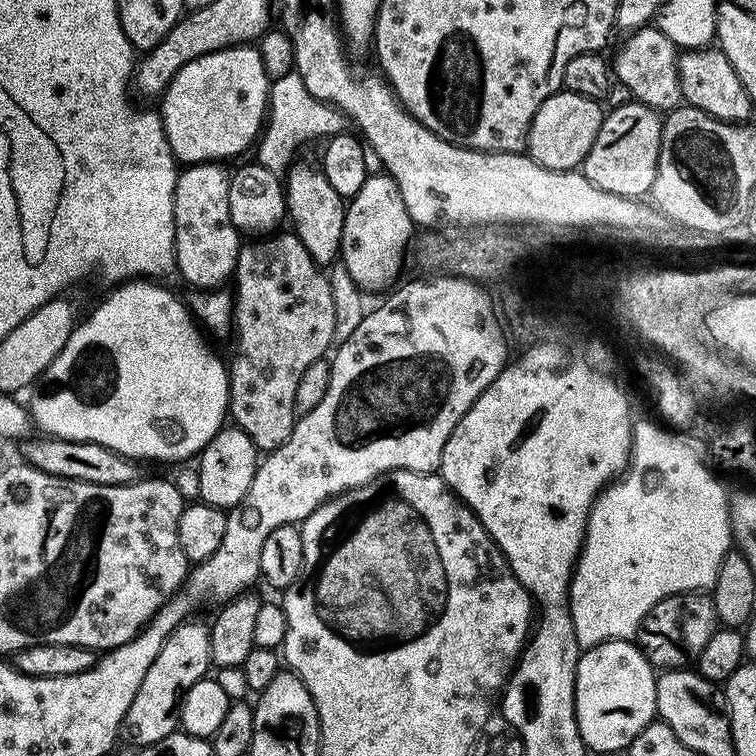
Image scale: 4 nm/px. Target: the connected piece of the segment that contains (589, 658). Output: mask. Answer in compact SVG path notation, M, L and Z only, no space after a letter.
M604 640L581 651L576 667L574 706L584 747L593 753L623 753L628 749L644 727L657 719L657 677L644 651L632 640Z

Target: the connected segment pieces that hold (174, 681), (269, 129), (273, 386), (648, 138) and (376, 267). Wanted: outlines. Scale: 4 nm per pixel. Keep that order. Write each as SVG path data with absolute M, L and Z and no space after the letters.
M196 618L179 624L170 634L170 638L166 638L158 658L154 658L154 666L146 670L146 678L142 678L142 686L124 719L123 731L126 736L128 732L136 746L162 742L162 738L177 731L180 701L183 700L186 690L190 690L194 682L205 679L213 667L208 629L207 623L199 624Z
M288 70L288 73L282 75L277 82L275 79L269 85L269 111L266 120L256 148L256 160L279 177L291 167L295 159L293 156L300 144L316 136L331 138L335 134L343 134L350 126L350 121L343 112L314 98L306 90L301 76L292 70Z
M291 231L265 235L240 245L236 259L234 281L234 336L232 361L227 361L229 380L230 420L242 429L250 442L261 453L278 450L290 438L298 413L295 408L295 394L302 374L310 364L318 362L328 347L333 347L335 336L334 301L331 286L321 265L310 258L306 246Z
M631 101L611 109L601 119L594 145L584 159L582 165L584 176L588 181L594 182L596 188L614 193L615 196L637 199L643 197L642 194L647 195L657 174L662 128L661 115L640 101Z
M369 174L362 188L347 201L340 243L339 259L357 287L368 294L383 293L401 279L399 276L404 268L404 252L406 256L414 236L412 219L406 210L406 202L402 202L402 190L398 190L392 176L379 175Z

